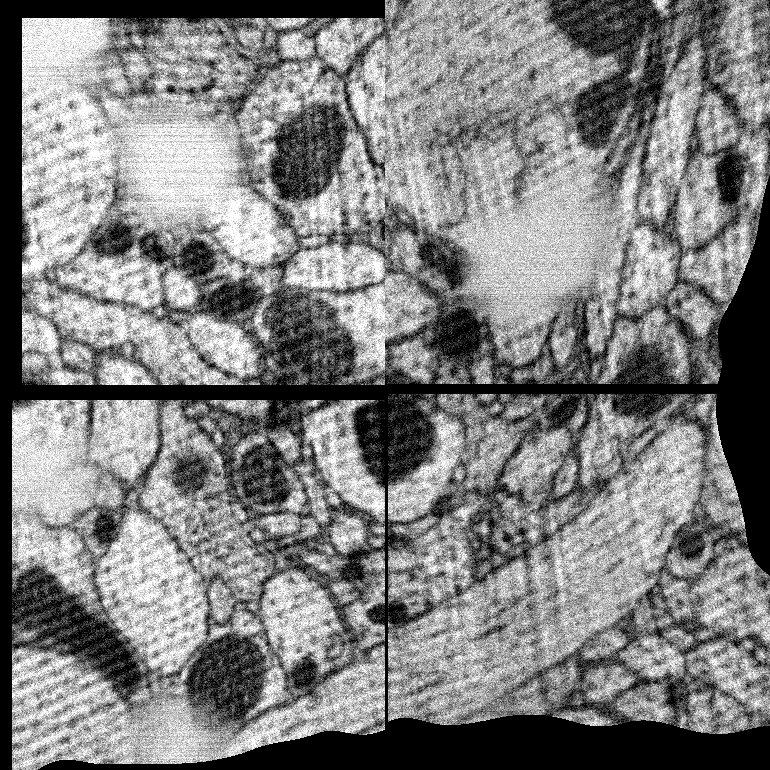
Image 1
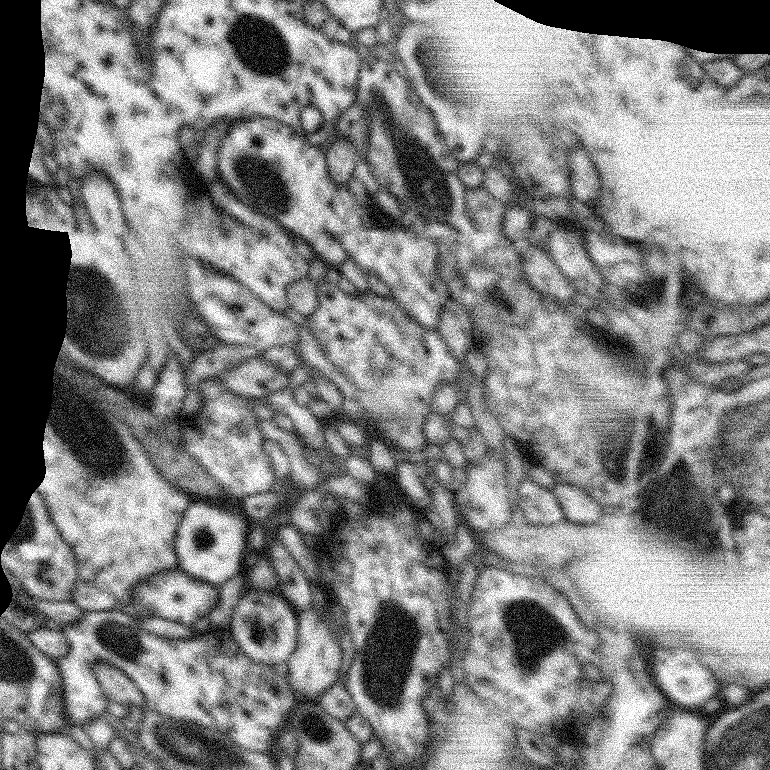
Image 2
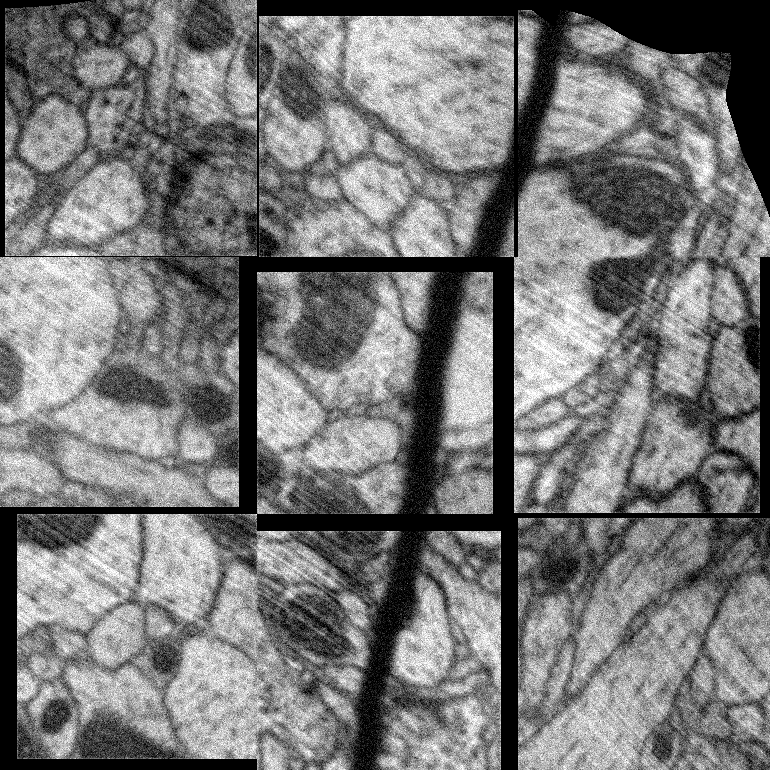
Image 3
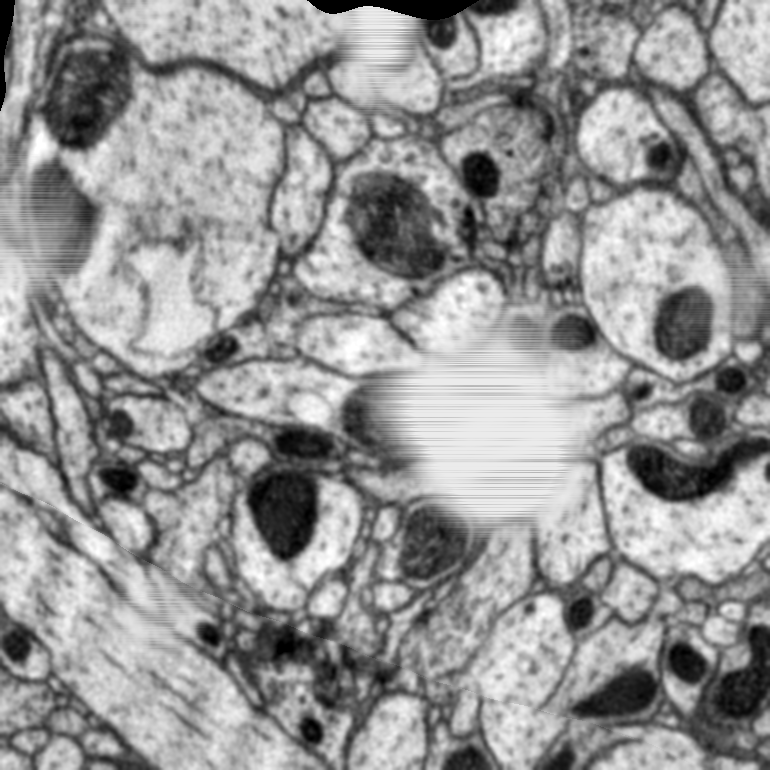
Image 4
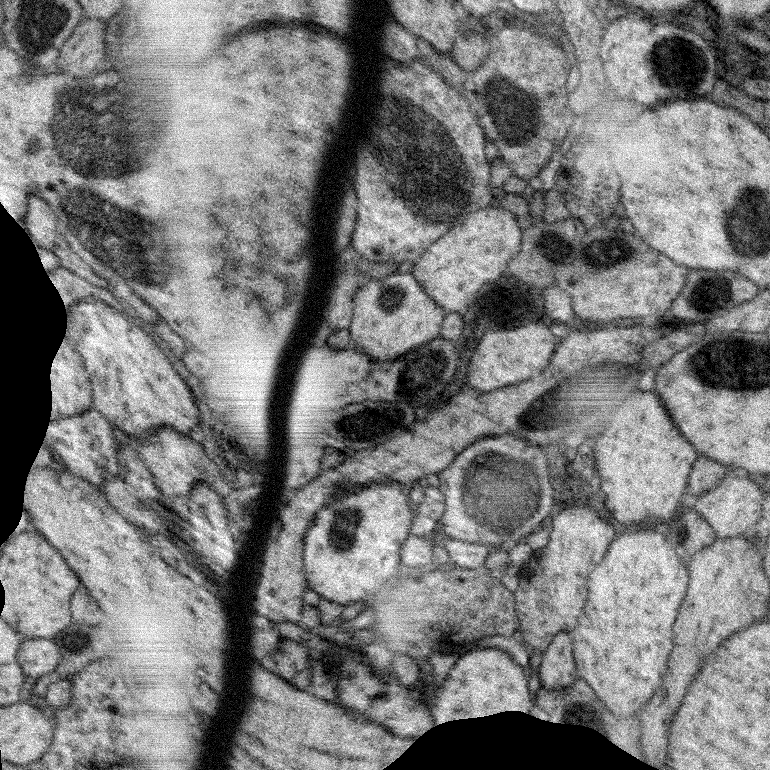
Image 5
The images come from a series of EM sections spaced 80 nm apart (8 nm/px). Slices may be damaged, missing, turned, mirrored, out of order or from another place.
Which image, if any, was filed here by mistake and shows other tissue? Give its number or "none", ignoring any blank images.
2

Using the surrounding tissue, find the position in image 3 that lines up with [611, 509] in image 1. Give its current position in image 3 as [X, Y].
[602, 697]

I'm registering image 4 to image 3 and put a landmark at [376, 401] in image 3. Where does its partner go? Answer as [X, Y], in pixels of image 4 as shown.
[338, 300]

